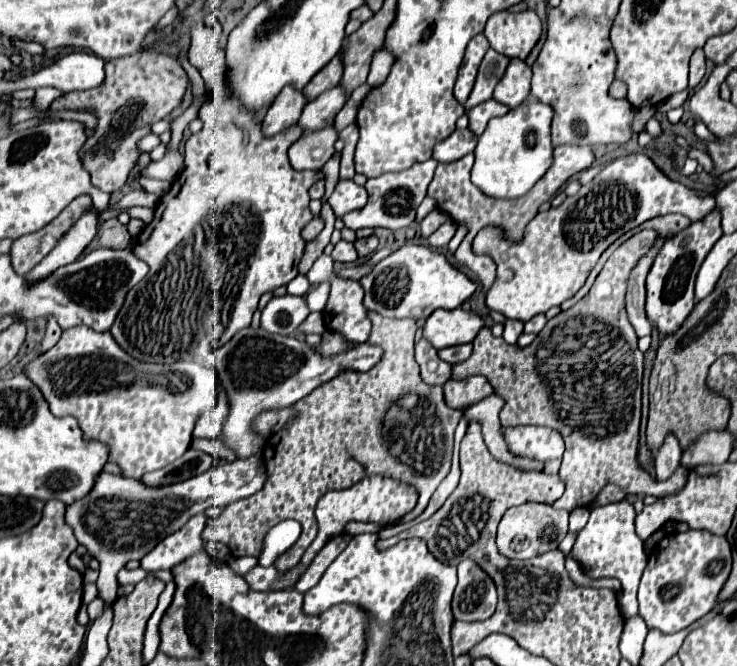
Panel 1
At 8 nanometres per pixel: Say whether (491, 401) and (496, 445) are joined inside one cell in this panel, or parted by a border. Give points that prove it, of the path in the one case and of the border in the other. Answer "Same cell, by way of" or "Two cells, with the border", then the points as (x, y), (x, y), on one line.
Same cell, by way of (490, 423)

